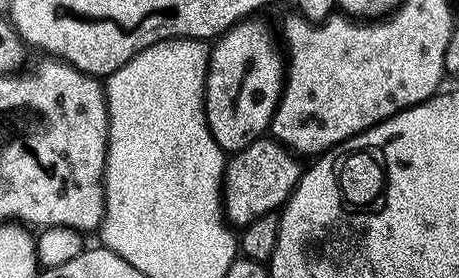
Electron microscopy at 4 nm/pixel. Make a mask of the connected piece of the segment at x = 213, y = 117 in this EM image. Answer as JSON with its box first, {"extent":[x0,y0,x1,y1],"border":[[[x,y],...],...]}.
{"extent":[203,19,285,155],"border":[[[259,19],[240,21],[209,49],[203,106],[207,109],[209,131],[227,155],[240,153],[270,130],[275,109],[283,97],[285,57],[280,42],[265,22],[255,20]]]}

